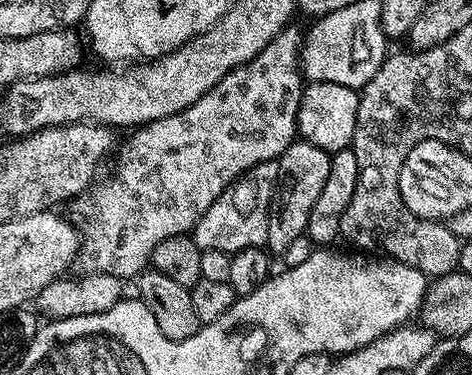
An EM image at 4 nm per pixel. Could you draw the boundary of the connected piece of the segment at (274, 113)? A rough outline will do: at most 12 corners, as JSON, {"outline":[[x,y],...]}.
{"outline":[[286,25],[123,160],[188,234],[298,136],[303,33]]}

